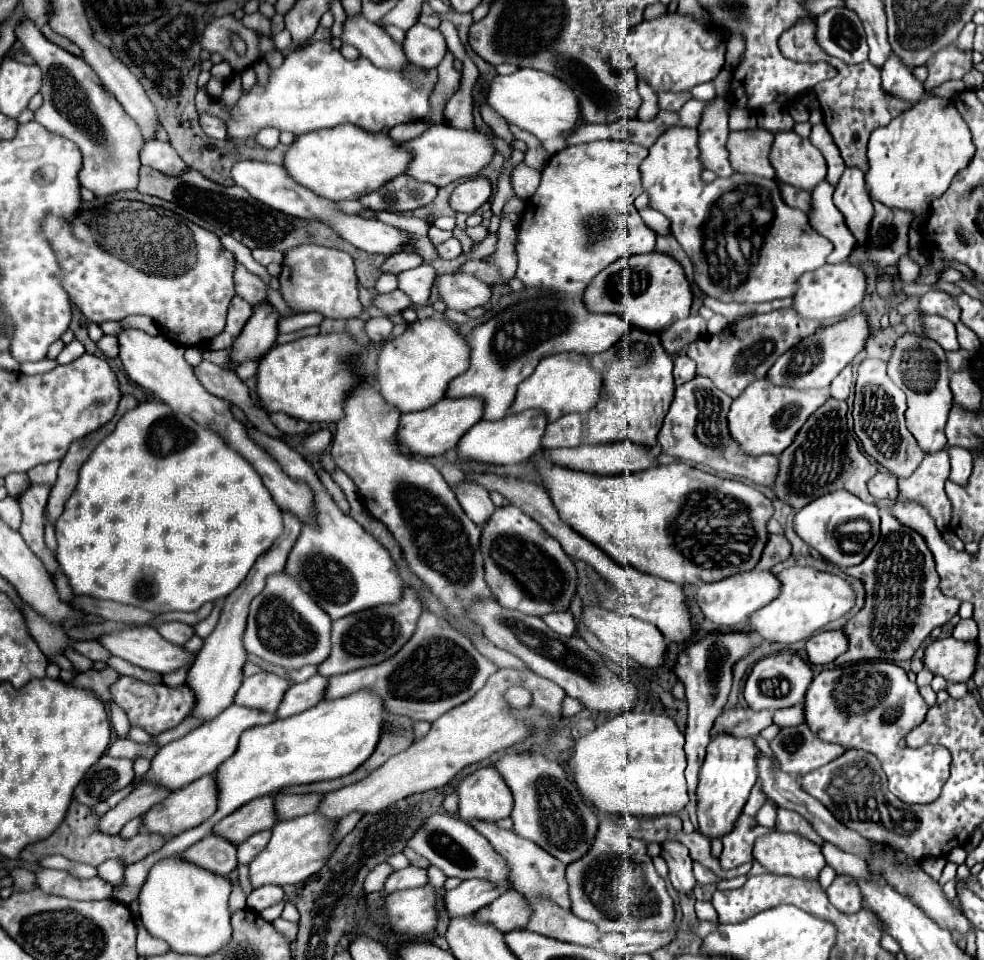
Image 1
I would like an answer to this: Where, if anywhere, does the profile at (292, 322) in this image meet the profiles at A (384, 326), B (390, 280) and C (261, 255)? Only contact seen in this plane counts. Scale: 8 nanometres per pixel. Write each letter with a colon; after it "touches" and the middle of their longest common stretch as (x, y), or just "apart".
A: apart
B: apart
C: apart

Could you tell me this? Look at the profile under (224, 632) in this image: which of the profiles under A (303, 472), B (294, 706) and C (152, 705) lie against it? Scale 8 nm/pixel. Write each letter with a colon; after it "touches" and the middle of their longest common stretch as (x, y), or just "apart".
A: touches (291, 547)
B: apart
C: touches (194, 695)

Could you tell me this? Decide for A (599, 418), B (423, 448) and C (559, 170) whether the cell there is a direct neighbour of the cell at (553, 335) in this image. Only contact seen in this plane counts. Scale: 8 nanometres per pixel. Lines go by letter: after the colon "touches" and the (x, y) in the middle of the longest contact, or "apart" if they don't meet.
A: touches (623, 335)
B: touches (470, 396)
C: touches (560, 295)

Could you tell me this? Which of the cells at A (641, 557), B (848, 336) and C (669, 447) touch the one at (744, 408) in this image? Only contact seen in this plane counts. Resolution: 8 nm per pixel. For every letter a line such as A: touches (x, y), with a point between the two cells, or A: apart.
A: apart
B: touches (794, 386)
C: touches (737, 441)

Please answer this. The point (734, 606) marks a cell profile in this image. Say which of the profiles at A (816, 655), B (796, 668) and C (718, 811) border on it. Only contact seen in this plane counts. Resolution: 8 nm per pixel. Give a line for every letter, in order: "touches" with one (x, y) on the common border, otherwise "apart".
A: apart
B: apart
C: apart

